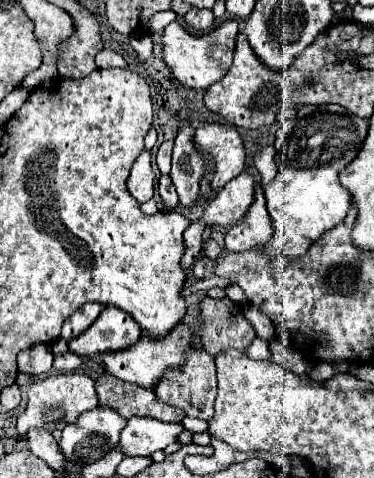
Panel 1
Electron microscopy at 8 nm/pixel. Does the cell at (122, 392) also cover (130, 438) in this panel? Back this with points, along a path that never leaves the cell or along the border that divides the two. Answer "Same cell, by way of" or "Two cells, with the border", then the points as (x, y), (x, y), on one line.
Two cells, with the border (127, 420), (131, 419), (131, 417), (134, 416), (141, 416), (152, 417), (153, 419), (158, 419), (159, 421), (164, 421), (167, 423), (182, 424)

